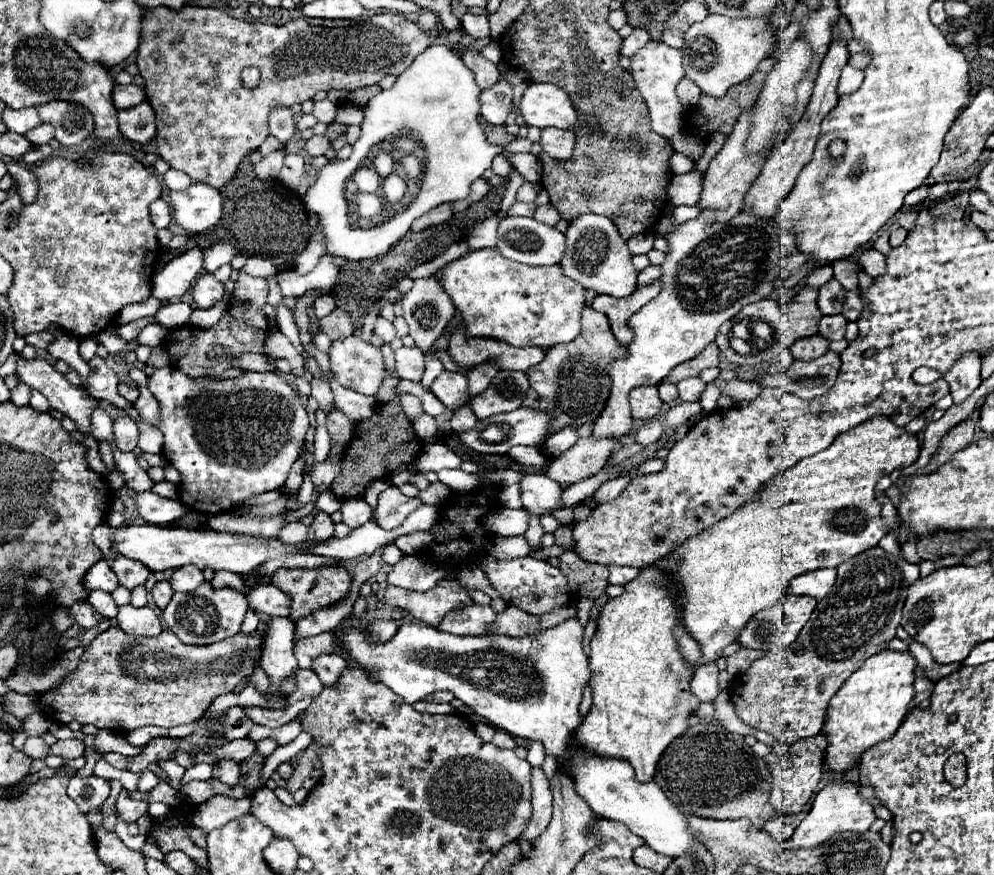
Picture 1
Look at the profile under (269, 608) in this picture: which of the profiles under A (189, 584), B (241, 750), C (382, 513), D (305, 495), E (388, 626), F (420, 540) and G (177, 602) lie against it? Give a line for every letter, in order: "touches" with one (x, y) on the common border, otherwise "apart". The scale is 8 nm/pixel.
A: apart
B: apart
C: apart
D: apart
E: apart
F: apart
G: touches (247, 601)

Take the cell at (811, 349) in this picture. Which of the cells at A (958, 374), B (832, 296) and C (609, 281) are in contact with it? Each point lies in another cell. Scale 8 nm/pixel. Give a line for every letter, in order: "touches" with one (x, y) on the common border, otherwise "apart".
A: apart
B: apart
C: apart

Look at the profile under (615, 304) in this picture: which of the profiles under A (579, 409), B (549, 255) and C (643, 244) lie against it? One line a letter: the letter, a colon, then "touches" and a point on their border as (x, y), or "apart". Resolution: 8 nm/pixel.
A: touches (609, 325)
B: apart
C: apart

